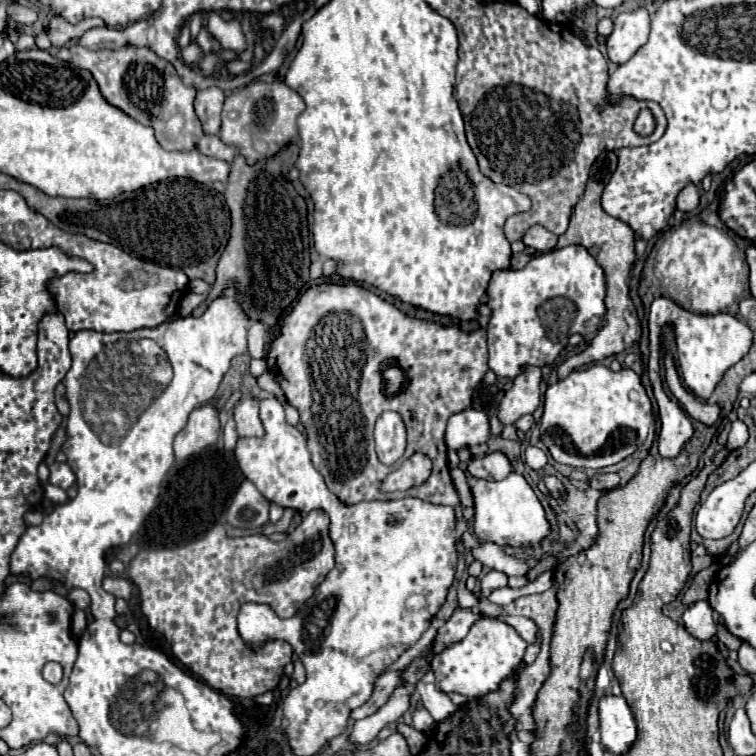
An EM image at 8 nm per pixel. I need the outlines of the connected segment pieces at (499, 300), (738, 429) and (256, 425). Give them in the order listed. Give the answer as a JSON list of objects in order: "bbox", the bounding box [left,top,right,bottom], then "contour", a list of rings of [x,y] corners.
[{"bbox":[486,245,604,377],"contour":[[[580,245],[538,255],[522,271],[494,271],[486,293],[492,311],[488,365],[500,377],[514,377],[524,365],[552,363],[568,345],[568,335],[586,333],[586,337],[592,337],[604,319],[604,271]]]},{"bbox":[728,421,748,449],"contour":[[[734,421],[732,423],[732,431],[728,435],[728,449],[736,449],[742,447],[748,441],[748,427],[742,421]]]},{"bbox":[234,397,264,437],"contour":[[[242,397],[238,405],[234,407],[234,419],[238,425],[238,435],[240,437],[262,437],[264,435],[264,425],[258,415],[258,399],[254,397]]]}]

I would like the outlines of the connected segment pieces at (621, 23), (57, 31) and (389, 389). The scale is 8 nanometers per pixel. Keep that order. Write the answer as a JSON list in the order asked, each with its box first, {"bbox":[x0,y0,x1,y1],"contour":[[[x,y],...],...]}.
[{"bbox":[606,9,650,63],"contour":[[[646,9],[620,13],[614,21],[614,31],[608,35],[606,51],[612,63],[626,63],[650,35],[650,17]]]},{"bbox":[48,17,104,49],"contour":[[[54,17],[48,25],[48,37],[52,41],[52,47],[58,49],[62,45],[70,45],[74,39],[78,39],[84,31],[88,31],[90,27],[98,27],[98,25],[104,25],[102,19],[94,17],[94,19],[84,19],[82,23],[78,25],[68,25],[62,17]]]},{"bbox":[384,365,404,393],"contour":[[[390,365],[386,371],[384,371],[384,381],[386,381],[386,393],[396,393],[402,383],[404,383],[404,373],[400,371],[400,367],[396,365]]]}]

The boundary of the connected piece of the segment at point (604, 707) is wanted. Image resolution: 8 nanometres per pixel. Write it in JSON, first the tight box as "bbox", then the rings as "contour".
{"bbox":[598,695,636,755],"contour":[[[604,695],[598,703],[602,745],[622,755],[636,739],[636,719],[622,695]]]}

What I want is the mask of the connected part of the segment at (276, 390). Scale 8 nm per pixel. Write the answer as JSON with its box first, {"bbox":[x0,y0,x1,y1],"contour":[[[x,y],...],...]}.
{"bbox":[258,371,282,397],"contour":[[[266,371],[262,377],[258,377],[258,385],[264,389],[264,391],[268,391],[268,393],[272,393],[274,397],[282,397],[282,389],[280,389],[280,385],[278,385],[278,381],[274,379],[274,375],[270,373],[270,371]]]}

